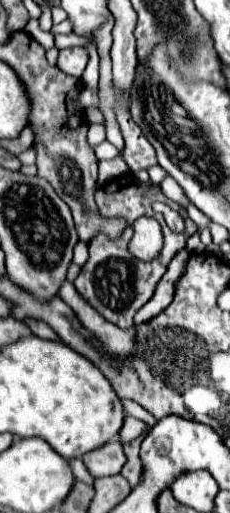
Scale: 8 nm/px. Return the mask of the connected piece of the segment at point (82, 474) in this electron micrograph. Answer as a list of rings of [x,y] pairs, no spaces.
[[[75,458],[69,461],[70,467],[76,479],[82,481],[88,485],[93,485],[94,478],[91,476],[85,465],[83,464],[82,459]]]

